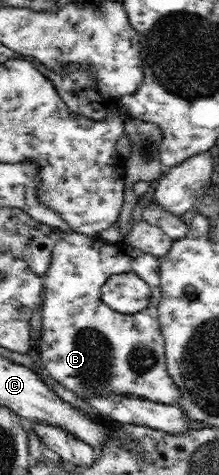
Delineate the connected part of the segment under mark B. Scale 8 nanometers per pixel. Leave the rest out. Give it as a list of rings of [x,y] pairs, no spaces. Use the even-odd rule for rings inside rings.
[[[61,231],[60,240],[53,246],[48,272],[44,279],[42,330],[40,336],[41,364],[52,380],[62,384],[86,401],[91,394],[107,392],[117,396],[137,396],[144,400],[178,405],[182,403],[180,387],[167,371],[165,341],[158,320],[161,300],[161,281],[158,259],[144,251],[135,249],[126,241],[106,243],[96,236],[86,236],[79,232]],[[134,273],[151,289],[151,306],[135,314],[121,314],[111,310],[102,301],[102,286],[112,276]]]

